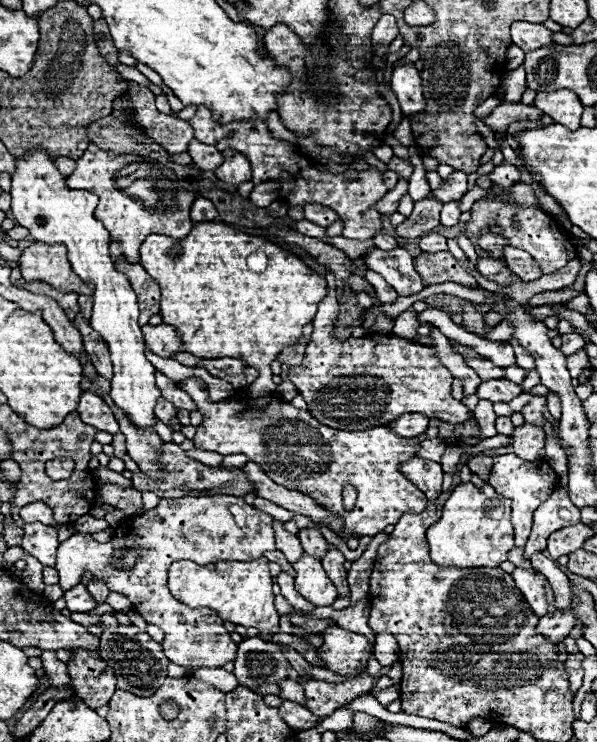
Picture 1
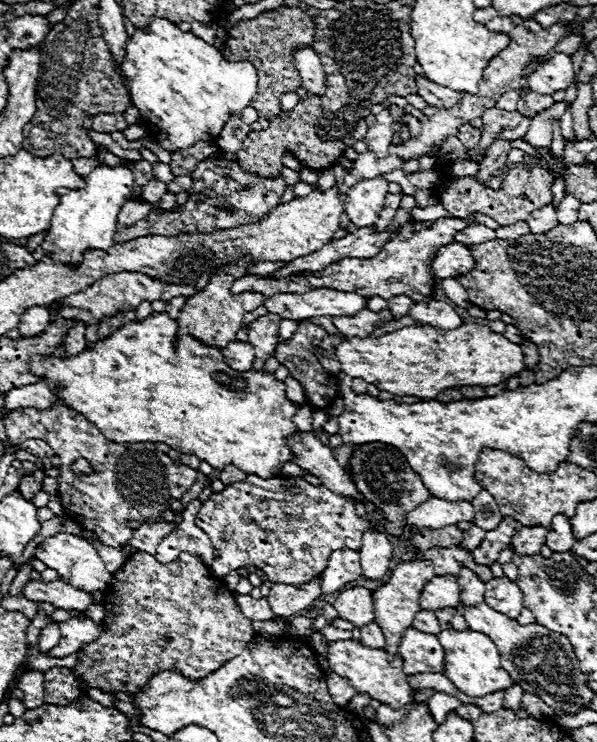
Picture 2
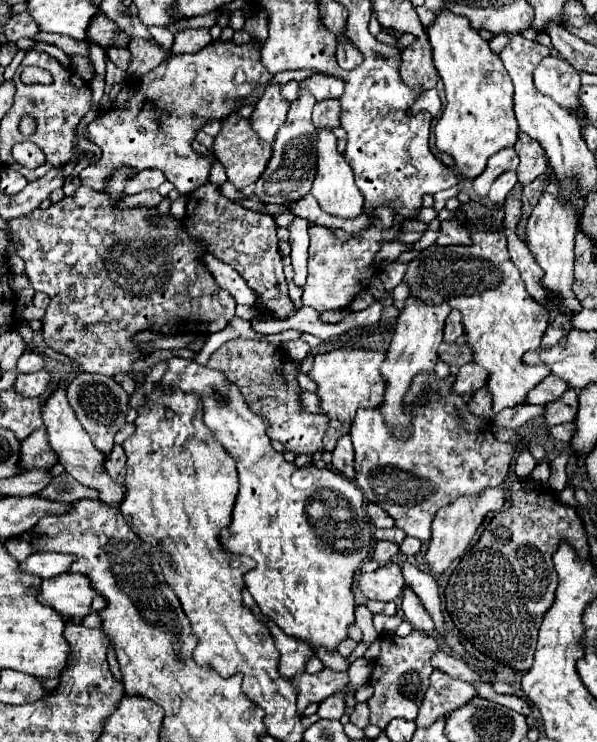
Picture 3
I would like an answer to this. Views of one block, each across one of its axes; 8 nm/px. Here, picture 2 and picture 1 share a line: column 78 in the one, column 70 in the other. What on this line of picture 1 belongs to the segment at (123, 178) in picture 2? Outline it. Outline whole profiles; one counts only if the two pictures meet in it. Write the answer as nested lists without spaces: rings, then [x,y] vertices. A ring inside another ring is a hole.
[[[40,148],[28,150],[24,156],[16,158],[16,172],[12,172],[12,190],[10,190],[10,194],[12,194],[12,214],[14,214],[16,222],[20,226],[24,226],[34,240],[44,242],[44,244],[66,244],[68,260],[72,264],[72,270],[82,280],[92,280],[96,284],[96,288],[94,288],[94,310],[92,310],[90,324],[110,348],[110,356],[112,356],[112,364],[114,364],[114,376],[110,380],[112,382],[110,396],[116,402],[116,406],[120,410],[124,410],[124,414],[130,418],[130,422],[134,426],[154,428],[154,418],[156,418],[154,416],[154,406],[156,406],[156,400],[160,398],[160,390],[154,384],[154,372],[156,370],[144,356],[144,340],[142,340],[142,332],[140,332],[140,326],[138,326],[136,294],[130,288],[128,278],[122,272],[116,270],[116,266],[110,258],[108,230],[102,226],[102,222],[98,222],[94,218],[94,210],[98,206],[98,196],[88,192],[88,190],[70,189],[64,184],[64,180],[66,180],[66,176],[60,174],[60,170],[54,166],[52,156],[48,156]]]

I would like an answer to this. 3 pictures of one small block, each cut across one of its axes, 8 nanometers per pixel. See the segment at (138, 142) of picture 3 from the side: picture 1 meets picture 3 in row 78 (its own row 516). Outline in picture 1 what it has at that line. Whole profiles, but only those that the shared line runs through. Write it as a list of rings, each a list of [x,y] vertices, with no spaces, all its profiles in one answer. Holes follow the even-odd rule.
[[[184,496],[184,498],[174,498],[174,500],[160,500],[160,506],[154,510],[148,510],[148,514],[142,514],[148,518],[136,518],[138,522],[138,538],[134,534],[128,536],[114,536],[110,542],[100,544],[94,542],[90,534],[74,534],[66,542],[60,542],[58,546],[58,560],[56,560],[56,570],[60,574],[60,588],[68,590],[72,588],[72,578],[80,578],[82,572],[92,572],[96,580],[104,580],[110,592],[124,594],[132,604],[134,610],[142,614],[142,618],[148,624],[160,626],[166,636],[164,636],[164,654],[168,656],[170,662],[178,666],[206,666],[206,668],[222,668],[228,662],[234,662],[236,658],[236,644],[232,642],[230,634],[224,628],[224,620],[216,616],[216,611],[210,608],[188,608],[182,602],[176,602],[174,596],[168,592],[166,584],[166,572],[172,562],[176,560],[191,560],[199,565],[216,563],[222,561],[242,561],[258,560],[264,556],[264,552],[274,550],[274,530],[272,530],[272,516],[254,510],[250,504],[244,502],[244,498],[236,496]]]

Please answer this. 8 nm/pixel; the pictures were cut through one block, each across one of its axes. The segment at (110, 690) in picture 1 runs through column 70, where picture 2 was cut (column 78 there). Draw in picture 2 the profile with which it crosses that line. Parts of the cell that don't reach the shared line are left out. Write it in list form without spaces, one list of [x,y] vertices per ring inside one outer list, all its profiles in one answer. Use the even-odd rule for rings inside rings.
[[[136,552],[132,556],[128,556],[128,560],[124,562],[124,566],[112,576],[110,584],[108,584],[108,590],[104,596],[104,610],[106,610],[106,618],[104,618],[104,632],[100,636],[100,640],[94,640],[92,644],[86,644],[78,656],[78,662],[72,666],[72,674],[80,680],[80,688],[100,688],[102,692],[108,692],[108,694],[114,694],[114,692],[128,692],[128,694],[138,694],[146,684],[148,680],[158,674],[158,672],[164,672],[164,670],[178,670],[184,678],[188,680],[200,680],[212,672],[216,672],[226,660],[238,656],[242,652],[242,648],[254,638],[254,628],[252,628],[252,622],[238,610],[234,598],[232,598],[232,592],[226,588],[224,580],[222,578],[216,578],[208,566],[202,564],[200,558],[192,556],[190,552],[182,552],[178,560],[170,562],[170,564],[160,564],[154,556],[148,556],[146,552]]]

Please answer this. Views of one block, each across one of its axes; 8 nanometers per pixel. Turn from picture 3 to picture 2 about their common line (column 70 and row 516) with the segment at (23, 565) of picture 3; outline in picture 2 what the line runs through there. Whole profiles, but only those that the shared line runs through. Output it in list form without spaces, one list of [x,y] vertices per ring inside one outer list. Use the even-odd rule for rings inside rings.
[[[556,516],[552,520],[552,524],[548,526],[548,538],[546,538],[546,546],[552,552],[568,552],[574,544],[574,534],[572,534],[572,526],[570,520],[566,516]]]

